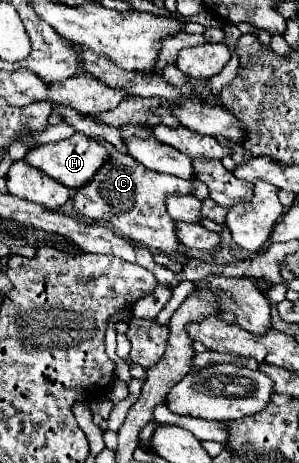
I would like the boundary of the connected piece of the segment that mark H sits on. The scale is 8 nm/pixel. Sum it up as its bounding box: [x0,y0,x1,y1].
[24,132,108,188]

